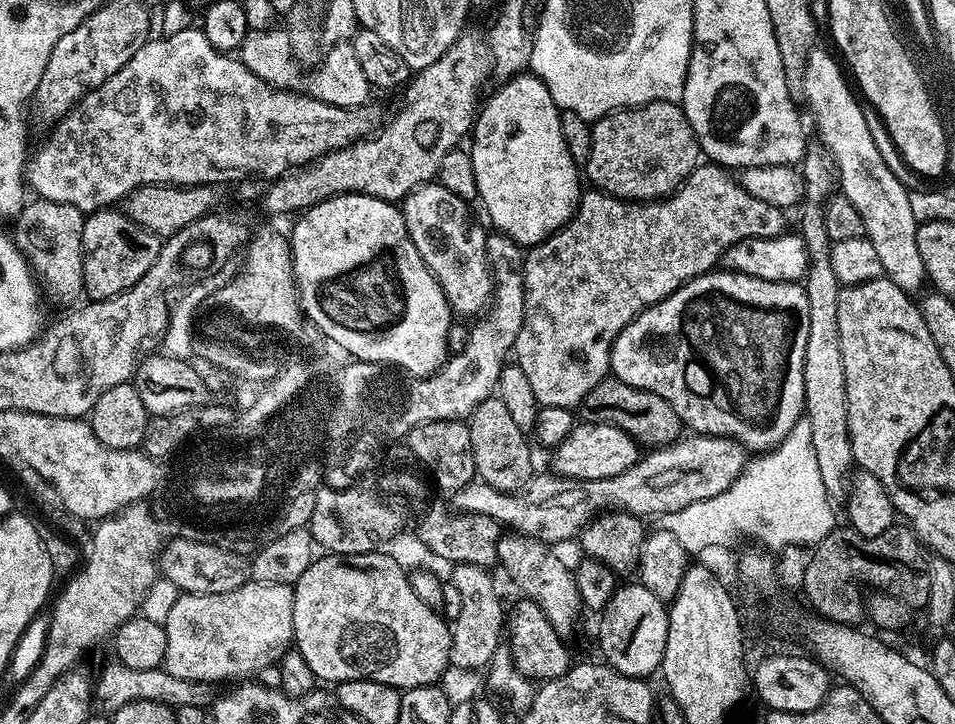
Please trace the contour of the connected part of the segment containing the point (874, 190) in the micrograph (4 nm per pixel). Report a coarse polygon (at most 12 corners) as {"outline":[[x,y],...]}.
{"outline":[[808,49],[804,100],[884,276],[926,277],[909,189],[837,57]]}

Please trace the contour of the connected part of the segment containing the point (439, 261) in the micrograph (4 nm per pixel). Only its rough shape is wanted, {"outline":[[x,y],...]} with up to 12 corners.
{"outline":[[439,182],[402,201],[453,313],[489,307],[485,229]]}

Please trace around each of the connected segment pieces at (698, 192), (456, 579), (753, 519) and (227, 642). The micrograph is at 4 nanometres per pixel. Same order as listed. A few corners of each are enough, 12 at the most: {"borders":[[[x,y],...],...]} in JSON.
{"borders":[[[697,163],[581,195],[524,258],[514,364],[575,409],[635,316],[783,211]],[[458,564],[462,593],[449,663],[478,672],[502,643],[506,608],[492,572]],[[810,422],[722,494],[659,517],[689,554],[739,536],[821,544],[837,527]],[[290,584],[181,594],[162,668],[217,682],[293,643]]]}

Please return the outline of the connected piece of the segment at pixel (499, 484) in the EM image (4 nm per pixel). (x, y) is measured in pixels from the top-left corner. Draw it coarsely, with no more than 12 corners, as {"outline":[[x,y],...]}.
{"outline":[[499,395],[466,423],[476,475],[510,492],[534,475],[529,437]]}

